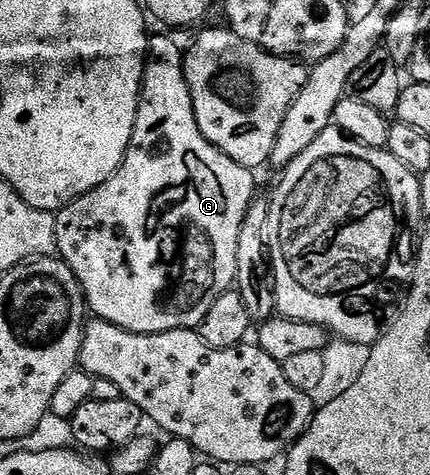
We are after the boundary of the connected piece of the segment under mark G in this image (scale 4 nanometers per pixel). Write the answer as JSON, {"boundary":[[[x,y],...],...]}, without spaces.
{"boundary":[[[153,36],[148,43],[149,58],[144,66],[144,85],[140,88],[140,102],[138,103],[138,115],[134,123],[134,135],[128,154],[124,162],[94,191],[82,195],[76,201],[65,205],[56,213],[56,253],[60,260],[65,261],[74,271],[78,283],[84,292],[84,299],[88,302],[88,308],[99,320],[109,321],[118,327],[122,327],[131,333],[165,333],[175,329],[196,329],[206,319],[206,311],[218,303],[218,299],[224,293],[229,292],[236,285],[236,264],[238,263],[238,235],[242,231],[244,216],[248,213],[254,198],[257,196],[256,181],[253,170],[234,163],[218,147],[214,147],[202,135],[202,131],[196,122],[194,115],[194,103],[190,95],[190,87],[186,83],[186,71],[184,70],[185,50],[172,37]]]}

